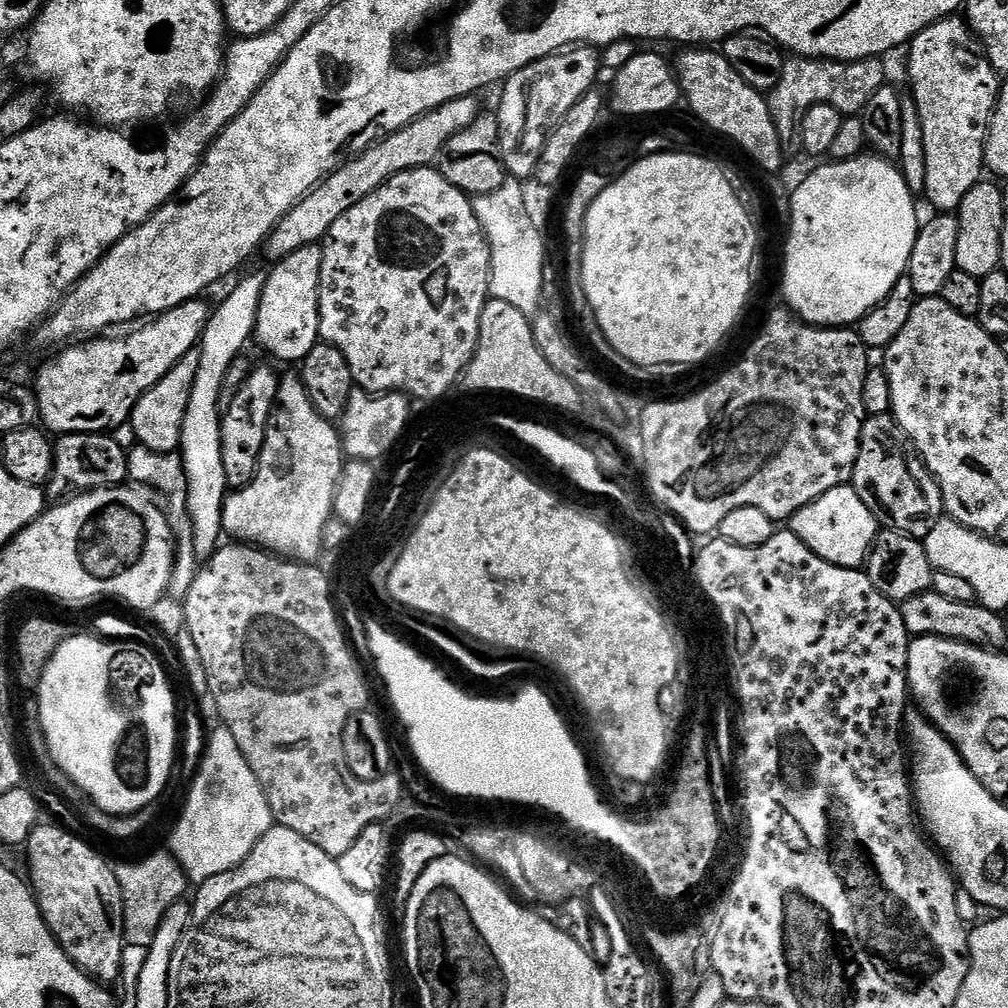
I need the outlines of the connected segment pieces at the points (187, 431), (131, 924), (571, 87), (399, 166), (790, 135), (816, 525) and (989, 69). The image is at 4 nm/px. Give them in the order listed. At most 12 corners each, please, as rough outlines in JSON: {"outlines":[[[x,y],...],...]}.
{"outlines":[[[265,273],[211,309],[178,455],[197,557],[225,535],[218,394],[258,322]],[[168,850],[114,871],[124,943],[146,950],[190,881]],[[572,46],[503,81],[500,157],[535,177],[544,143],[602,72]],[[473,94],[442,102],[347,160],[276,223],[275,262],[411,168],[429,167],[480,116]],[[793,55],[766,96],[785,153],[810,106],[863,113],[880,58]],[[854,489],[790,517],[818,558],[863,569],[878,521]],[[953,14],[907,45],[922,196],[952,214],[985,175],[1002,87]]]}

